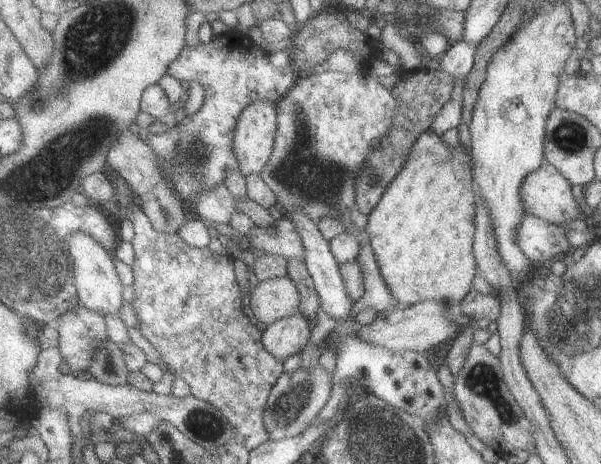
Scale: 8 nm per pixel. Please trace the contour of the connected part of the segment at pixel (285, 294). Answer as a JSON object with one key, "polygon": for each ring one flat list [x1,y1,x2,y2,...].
{"polygon":[[290,276,261,281,250,294,253,314,266,325,300,313,300,290]]}

